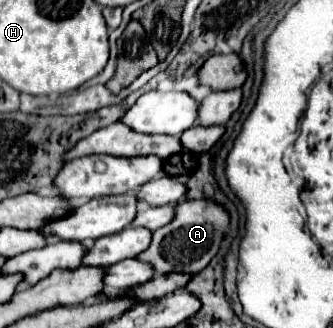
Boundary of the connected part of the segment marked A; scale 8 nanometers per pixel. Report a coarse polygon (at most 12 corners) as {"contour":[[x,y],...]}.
{"contour":[[184,201],[136,259],[154,273],[200,273],[228,213]]}

